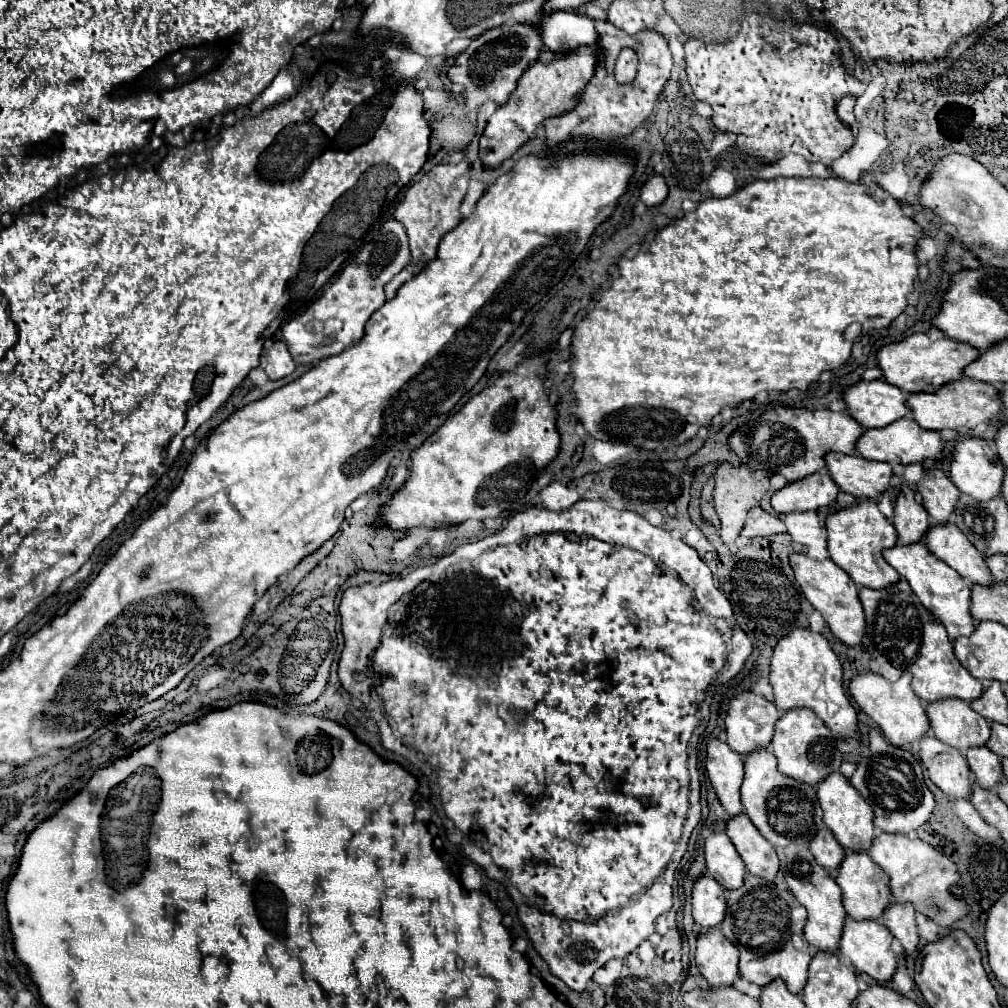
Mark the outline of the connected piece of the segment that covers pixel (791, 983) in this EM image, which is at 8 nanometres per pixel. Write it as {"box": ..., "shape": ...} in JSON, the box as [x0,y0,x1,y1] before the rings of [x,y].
{"box":[719,873,811,995],"shape":[[[751,873],[745,875],[745,881],[739,889],[727,891],[727,913],[719,923],[719,929],[741,953],[741,977],[761,987],[781,977],[789,991],[799,995],[807,983],[807,967],[811,961],[811,945],[803,937],[805,917],[807,913],[803,905],[793,899],[793,895],[789,895],[789,899],[777,895],[773,883]]]}

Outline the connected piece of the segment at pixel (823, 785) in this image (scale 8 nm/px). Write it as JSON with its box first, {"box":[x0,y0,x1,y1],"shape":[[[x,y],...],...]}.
{"box":[817,771,875,851],"shape":[[[839,771],[827,775],[827,779],[817,785],[817,797],[819,797],[821,809],[825,813],[823,821],[833,831],[835,839],[843,847],[847,847],[847,851],[869,851],[871,841],[875,837],[873,809],[867,805],[867,801],[861,797],[861,793],[849,783],[849,779],[845,775],[841,775]]]}

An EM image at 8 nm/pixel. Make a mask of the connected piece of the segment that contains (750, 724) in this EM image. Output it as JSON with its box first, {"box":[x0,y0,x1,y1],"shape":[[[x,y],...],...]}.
{"box":[725,691,779,755],"shape":[[[739,691],[729,701],[729,713],[725,717],[725,733],[727,743],[741,755],[747,755],[759,747],[769,747],[773,737],[775,721],[779,719],[779,709],[765,697],[757,695],[755,691]]]}

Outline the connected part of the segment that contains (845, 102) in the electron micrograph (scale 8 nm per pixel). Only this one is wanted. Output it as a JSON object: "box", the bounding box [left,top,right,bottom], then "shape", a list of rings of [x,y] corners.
{"box":[837,97,855,127],"shape":[[[845,97],[845,99],[841,99],[841,103],[839,103],[839,107],[837,107],[837,113],[839,113],[841,121],[843,121],[845,125],[849,125],[849,127],[855,123],[853,107],[855,107],[855,99],[853,99],[853,97]]]}

